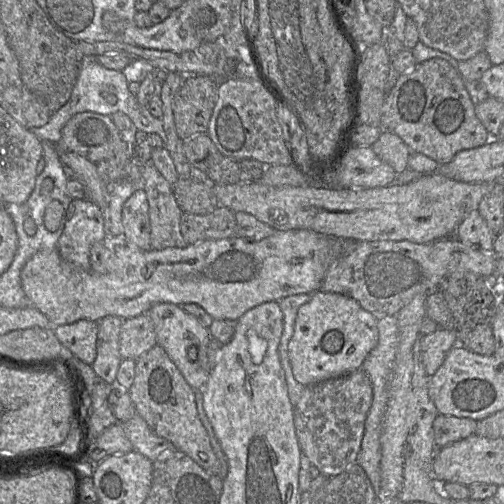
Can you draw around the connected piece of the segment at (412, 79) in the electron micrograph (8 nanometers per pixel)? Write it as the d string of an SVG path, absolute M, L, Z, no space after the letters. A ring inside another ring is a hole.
M441 58L417 63L409 72L399 76L395 86L387 93L381 108L380 127L400 137L412 152L425 155L439 163L448 164L463 150L474 149L492 138L475 114L475 104L465 87L465 80L456 68Z

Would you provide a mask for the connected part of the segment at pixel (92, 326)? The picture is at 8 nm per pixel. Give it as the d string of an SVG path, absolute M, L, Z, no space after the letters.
M79 320L57 326L54 333L58 340L82 362L91 365L96 358L99 321Z

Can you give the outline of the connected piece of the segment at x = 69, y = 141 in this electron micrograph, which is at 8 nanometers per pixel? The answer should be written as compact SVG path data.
M82 112L65 124L56 145L60 152L73 152L98 163L114 156L122 138L109 115Z

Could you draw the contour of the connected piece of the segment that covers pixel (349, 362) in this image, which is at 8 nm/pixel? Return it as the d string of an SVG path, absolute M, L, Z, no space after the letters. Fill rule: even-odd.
M318 290L298 309L288 345L293 375L306 387L346 375L361 369L377 343L378 319L348 295Z

